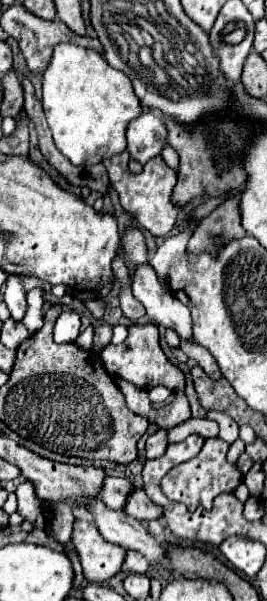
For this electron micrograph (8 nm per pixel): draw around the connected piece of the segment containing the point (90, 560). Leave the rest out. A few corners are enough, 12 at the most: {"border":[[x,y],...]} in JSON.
{"border":[[76,519],[72,545],[90,583],[112,579],[126,549],[108,543],[94,521]]}

